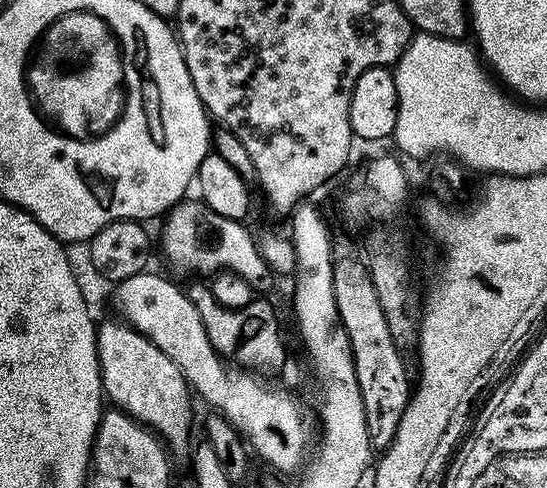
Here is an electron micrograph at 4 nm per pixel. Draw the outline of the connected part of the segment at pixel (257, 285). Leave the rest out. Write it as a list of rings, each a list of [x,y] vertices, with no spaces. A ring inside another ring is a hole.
[[[191,198],[179,201],[167,213],[167,222],[162,232],[162,246],[168,258],[169,264],[180,274],[190,272],[192,276],[207,276],[215,275],[220,271],[232,271],[238,276],[244,277],[249,285],[254,288],[255,293],[264,296],[264,293],[270,291],[274,286],[275,275],[268,267],[267,262],[259,251],[259,245],[256,240],[253,240],[247,228],[239,220],[224,217],[209,208],[202,200],[190,200]],[[208,237],[208,247],[202,246],[202,242]]]

